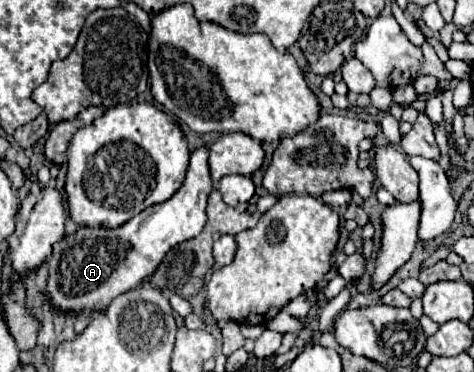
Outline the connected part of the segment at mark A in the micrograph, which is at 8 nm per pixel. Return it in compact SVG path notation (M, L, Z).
M207 147L195 149L181 189L171 199L155 207L147 207L125 225L115 229L79 227L77 233L63 237L53 247L53 255L47 259L49 279L45 293L53 307L65 311L103 311L117 295L143 283L171 247L199 235L207 223L205 205L213 191L207 157Z

